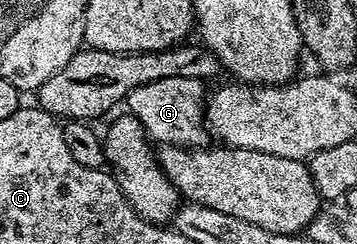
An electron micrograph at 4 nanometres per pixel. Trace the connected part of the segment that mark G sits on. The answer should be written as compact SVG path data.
M163 78L154 84L142 84L128 93L127 113L144 126L144 133L153 143L166 146L200 148L210 138L206 125L206 88L193 78Z

